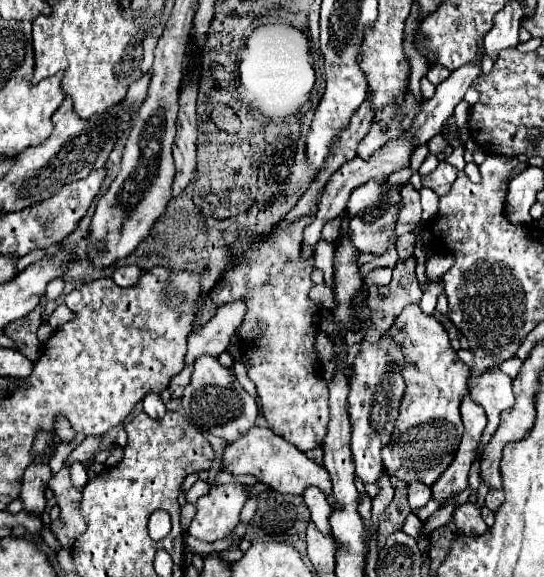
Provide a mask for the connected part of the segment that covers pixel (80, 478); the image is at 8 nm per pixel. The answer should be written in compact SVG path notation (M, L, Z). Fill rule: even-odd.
M71 463L71 465L67 465L67 469L70 471L73 486L82 490L87 484L87 471L85 471L83 463Z

